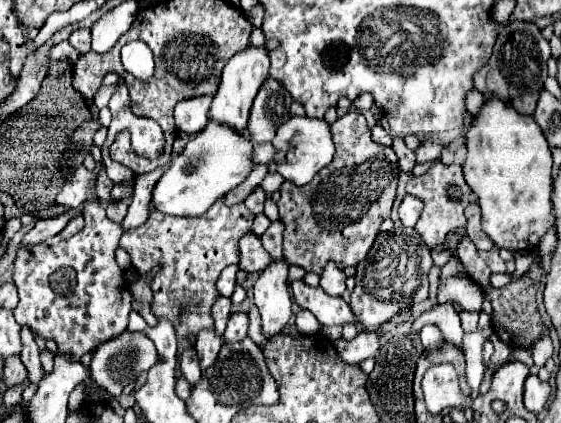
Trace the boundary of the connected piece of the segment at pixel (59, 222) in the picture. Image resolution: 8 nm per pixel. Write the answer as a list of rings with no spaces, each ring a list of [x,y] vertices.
[[[81,204],[79,208],[67,210],[65,214],[57,216],[57,218],[37,220],[37,222],[35,222],[35,226],[25,234],[25,238],[23,238],[23,242],[21,242],[21,244],[39,244],[39,242],[43,242],[45,238],[51,238],[51,236],[59,234],[59,232],[67,226],[67,222],[69,222],[71,218],[79,216],[79,214],[83,214],[83,204]]]

